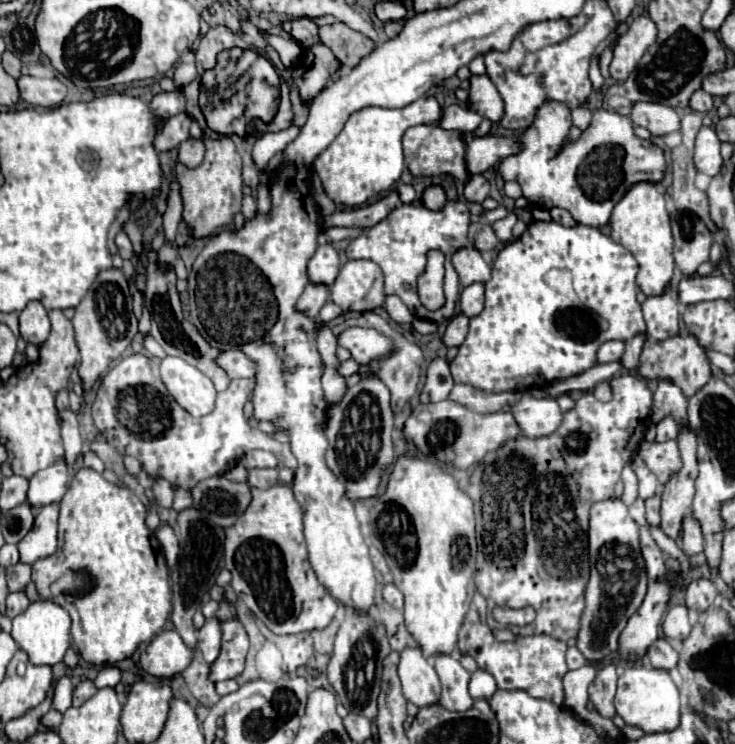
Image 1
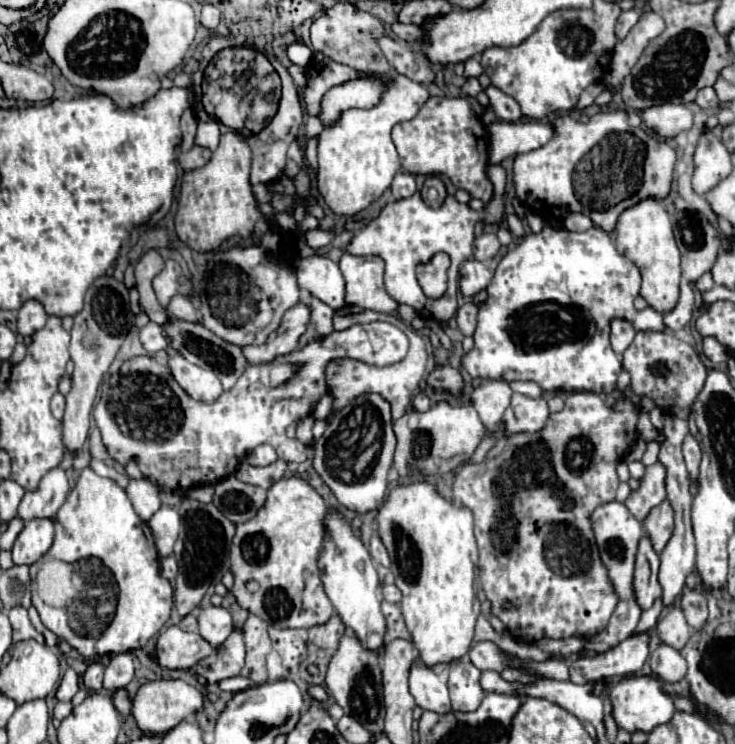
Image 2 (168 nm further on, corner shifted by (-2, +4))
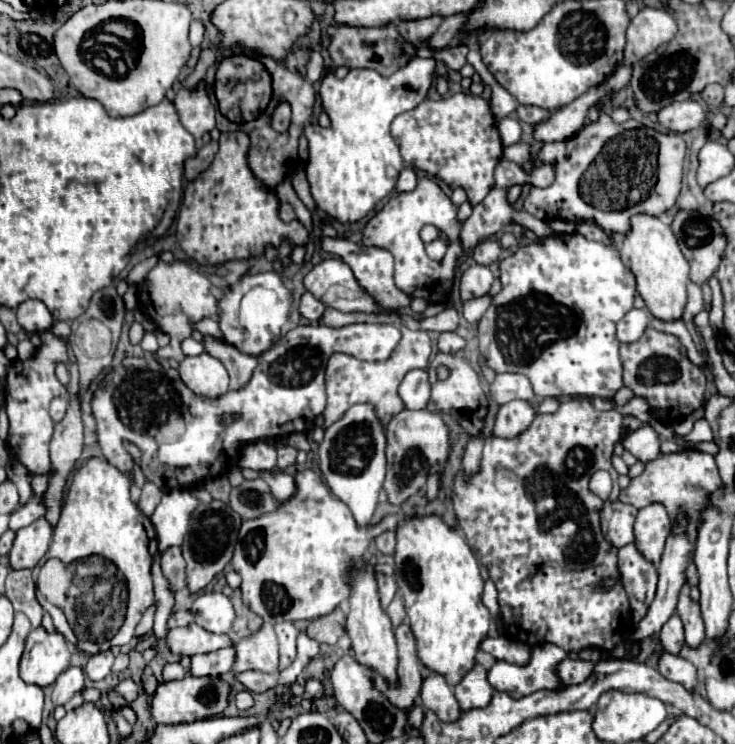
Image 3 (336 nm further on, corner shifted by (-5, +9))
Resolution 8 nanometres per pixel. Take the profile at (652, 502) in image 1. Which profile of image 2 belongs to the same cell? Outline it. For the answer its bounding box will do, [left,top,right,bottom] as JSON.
[626,462,666,520]

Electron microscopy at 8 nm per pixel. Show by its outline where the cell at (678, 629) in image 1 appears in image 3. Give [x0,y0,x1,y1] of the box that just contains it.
[659,615,685,655]

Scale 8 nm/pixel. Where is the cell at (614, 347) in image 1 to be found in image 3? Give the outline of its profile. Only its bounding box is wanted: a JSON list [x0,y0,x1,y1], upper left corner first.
[617,309,649,343]

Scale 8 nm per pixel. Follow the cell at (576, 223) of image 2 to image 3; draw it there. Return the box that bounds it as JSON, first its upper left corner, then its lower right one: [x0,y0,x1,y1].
[577,223,611,243]

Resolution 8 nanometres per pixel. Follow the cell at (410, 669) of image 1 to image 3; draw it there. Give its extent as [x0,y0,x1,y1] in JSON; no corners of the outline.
[421,673,461,723]

